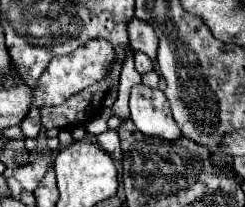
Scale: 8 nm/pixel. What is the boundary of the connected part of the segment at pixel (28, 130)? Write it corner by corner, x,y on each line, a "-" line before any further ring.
31,109
31,113
23,119
21,129
23,129
23,135
25,135
25,137
37,139
39,129
41,129
41,119
39,119
39,111
37,111
37,109

